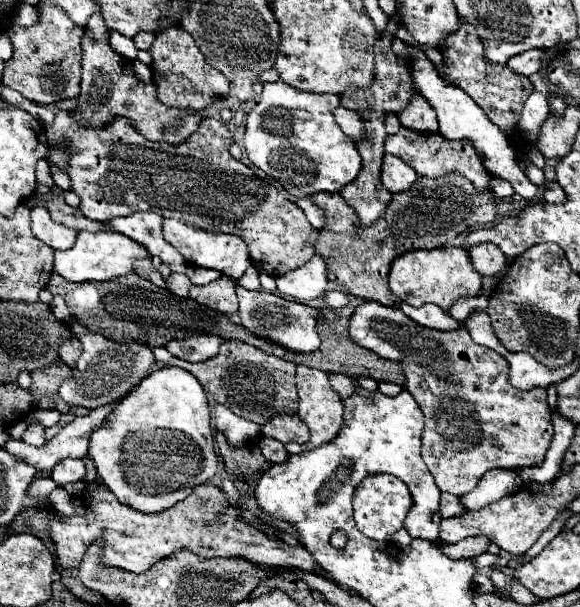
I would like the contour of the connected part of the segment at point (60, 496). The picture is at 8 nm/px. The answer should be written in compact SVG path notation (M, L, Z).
M61 486L51 492L49 502L51 502L51 506L53 506L57 512L61 512L61 514L65 514L65 516L71 516L71 514L73 514L71 496L69 496L69 492L67 492L65 488L61 488Z

